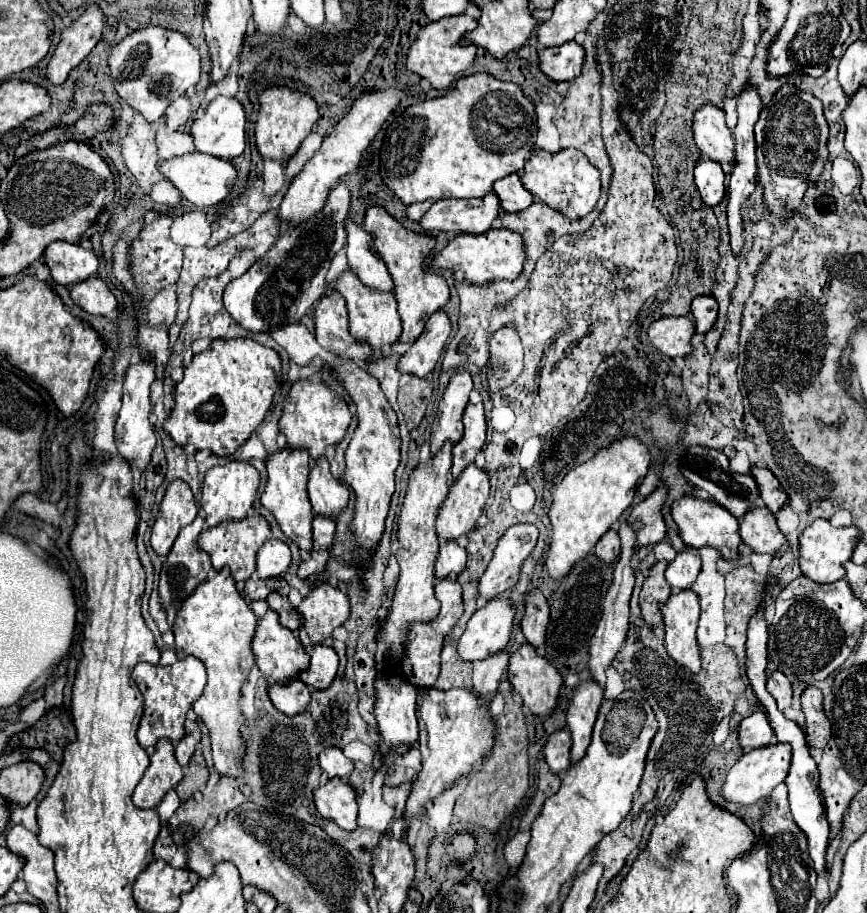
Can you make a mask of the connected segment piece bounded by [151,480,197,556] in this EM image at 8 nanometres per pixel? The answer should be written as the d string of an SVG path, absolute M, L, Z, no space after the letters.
M173 480L167 486L167 492L163 496L161 508L157 512L151 530L151 548L159 556L167 556L171 544L175 542L175 536L179 534L179 528L191 524L195 516L197 516L197 504L191 488L187 488L183 480Z

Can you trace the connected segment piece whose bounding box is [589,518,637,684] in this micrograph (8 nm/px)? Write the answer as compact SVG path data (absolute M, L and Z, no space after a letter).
M621 518L617 532L619 532L619 538L621 538L621 556L619 556L619 562L617 562L615 572L613 572L613 582L607 590L605 600L603 600L603 616L599 620L595 636L591 638L591 648L589 648L589 656L591 656L589 668L595 676L595 680L599 680L601 684L605 684L607 666L611 666L615 654L625 644L625 636L627 636L627 630L629 630L629 598L631 598L631 590L633 590L633 582L635 582L635 574L633 574L633 568L631 568L631 556L637 550L635 530L629 528L629 524L625 524L625 518Z

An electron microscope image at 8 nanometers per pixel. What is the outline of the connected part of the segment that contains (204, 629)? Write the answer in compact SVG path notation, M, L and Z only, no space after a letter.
M227 566L215 572L213 578L201 582L187 596L187 600L183 600L181 608L177 608L177 618L173 624L177 658L195 656L205 664L207 684L203 694L193 702L193 710L211 732L215 768L221 774L231 776L239 776L239 772L243 772L243 724L239 696L249 670L255 666L255 656L251 656L251 636L255 634L255 624L257 616L251 612L245 598L237 592L235 580Z

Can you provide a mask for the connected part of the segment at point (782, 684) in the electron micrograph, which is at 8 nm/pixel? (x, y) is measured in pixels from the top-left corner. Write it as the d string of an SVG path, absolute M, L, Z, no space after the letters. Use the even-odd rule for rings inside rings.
M773 672L767 680L767 690L769 694L777 700L777 706L779 710L787 710L791 706L791 682L787 676L783 676L781 672Z

